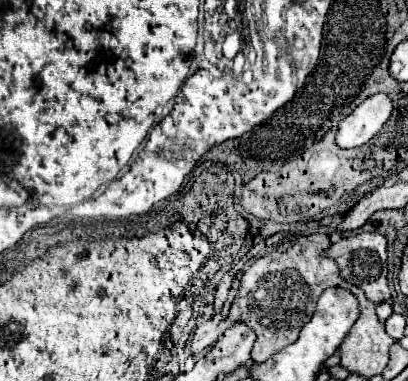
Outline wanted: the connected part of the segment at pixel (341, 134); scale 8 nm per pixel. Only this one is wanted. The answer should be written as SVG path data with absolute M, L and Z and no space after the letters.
M386 94L366 98L352 114L348 114L336 130L338 148L358 148L374 138L392 114L392 100Z

